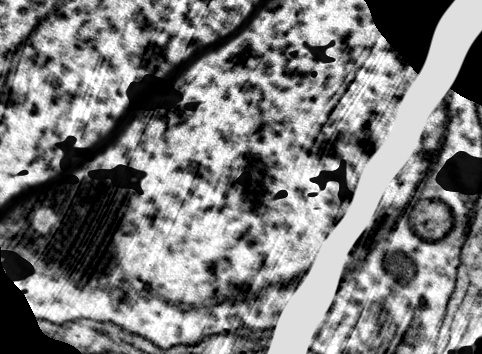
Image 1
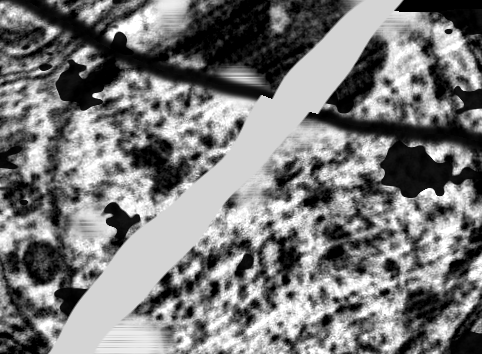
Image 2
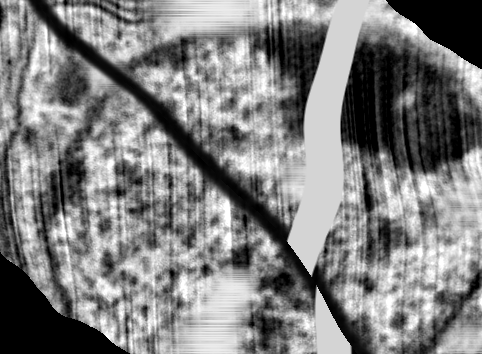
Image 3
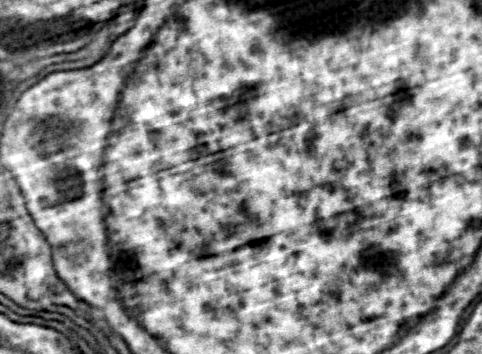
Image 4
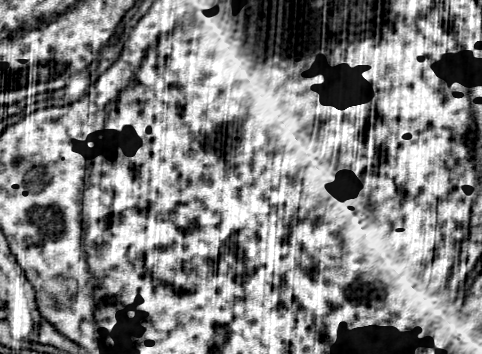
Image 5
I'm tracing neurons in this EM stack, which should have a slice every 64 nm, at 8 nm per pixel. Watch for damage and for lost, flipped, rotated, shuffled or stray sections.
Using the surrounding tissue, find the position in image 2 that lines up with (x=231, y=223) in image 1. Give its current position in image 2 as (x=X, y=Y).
(x=156, y=118)

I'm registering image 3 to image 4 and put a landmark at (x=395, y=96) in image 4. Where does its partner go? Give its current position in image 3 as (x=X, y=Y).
(x=382, y=235)

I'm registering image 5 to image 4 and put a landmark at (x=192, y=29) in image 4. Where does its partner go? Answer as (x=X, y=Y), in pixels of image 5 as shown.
(x=173, y=66)

